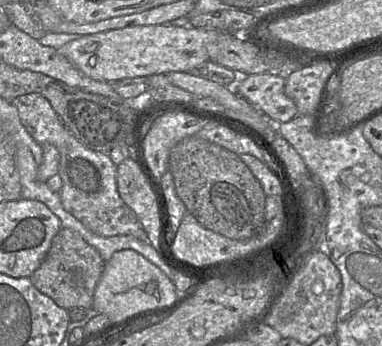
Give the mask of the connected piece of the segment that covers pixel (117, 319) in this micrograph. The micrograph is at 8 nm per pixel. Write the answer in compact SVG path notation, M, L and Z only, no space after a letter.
M134 250L115 252L105 262L104 270L94 291L92 308L100 314L105 314L110 322L107 326L120 328L141 319L164 315L178 307L177 291L173 281L160 268Z

